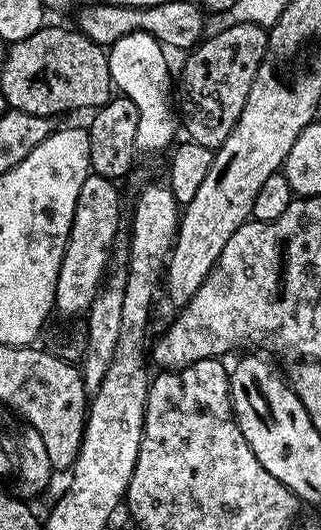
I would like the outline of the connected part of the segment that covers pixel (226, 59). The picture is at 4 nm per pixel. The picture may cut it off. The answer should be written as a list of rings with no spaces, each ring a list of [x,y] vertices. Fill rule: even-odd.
[[[235,24],[221,28],[214,38],[206,37],[193,47],[185,67],[179,74],[179,85],[175,94],[179,99],[179,118],[188,141],[203,144],[208,150],[218,146],[231,136],[243,104],[251,92],[251,84],[259,72],[259,64],[269,47],[266,27],[255,24]]]

